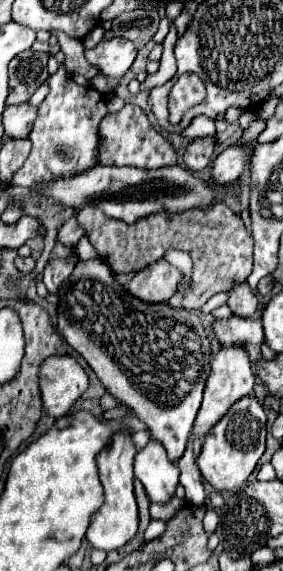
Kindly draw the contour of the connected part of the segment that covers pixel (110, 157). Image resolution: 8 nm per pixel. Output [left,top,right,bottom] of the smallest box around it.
[101,103,177,169]

